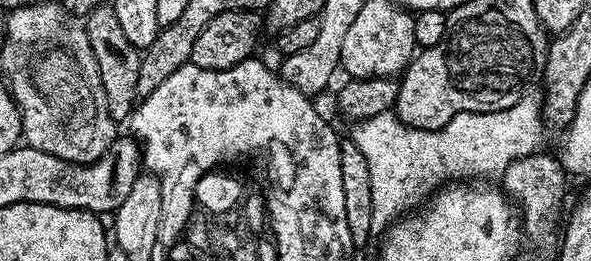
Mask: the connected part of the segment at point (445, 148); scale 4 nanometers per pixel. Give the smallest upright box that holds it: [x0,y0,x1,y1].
[351,95,543,230]

